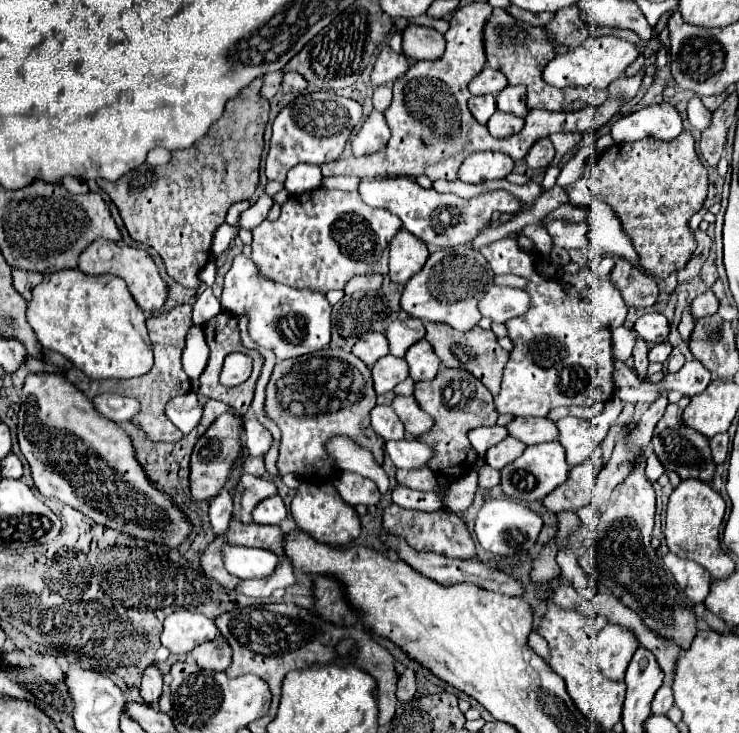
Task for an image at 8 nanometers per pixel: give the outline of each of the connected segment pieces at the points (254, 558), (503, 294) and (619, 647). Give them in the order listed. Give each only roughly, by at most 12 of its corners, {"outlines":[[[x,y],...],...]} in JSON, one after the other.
{"outlines":[[[224,543],[226,571],[240,579],[274,573],[278,557],[266,549]],[[492,285],[478,303],[496,323],[526,313],[524,289]],[[608,623],[592,645],[596,665],[620,681],[640,647],[630,629]]]}

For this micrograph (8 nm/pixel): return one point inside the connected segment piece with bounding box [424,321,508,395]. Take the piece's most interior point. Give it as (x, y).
(477, 351)

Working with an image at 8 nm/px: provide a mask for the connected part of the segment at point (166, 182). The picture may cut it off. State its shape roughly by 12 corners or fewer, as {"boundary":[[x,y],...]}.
{"boundary":[[262,77],[166,165],[96,181],[188,289],[250,199]]}

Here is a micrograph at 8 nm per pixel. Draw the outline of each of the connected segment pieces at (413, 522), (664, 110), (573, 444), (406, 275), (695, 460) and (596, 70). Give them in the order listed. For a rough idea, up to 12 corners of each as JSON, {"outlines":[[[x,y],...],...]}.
{"outlines":[[[384,509],[384,529],[416,551],[472,559],[466,523],[446,509]],[[668,105],[644,107],[620,117],[610,135],[616,143],[644,137],[672,141],[684,131]],[[606,401],[592,421],[562,417],[558,441],[570,467],[606,439],[624,403]],[[406,229],[390,243],[390,279],[406,283],[428,249]],[[688,397],[670,403],[652,449],[680,479],[712,483],[710,441],[682,423]],[[614,35],[588,37],[554,57],[554,87],[606,89],[638,57]]]}

